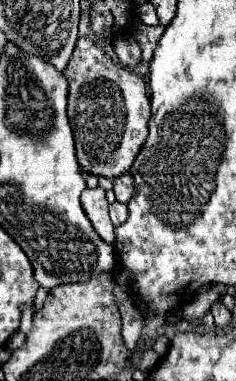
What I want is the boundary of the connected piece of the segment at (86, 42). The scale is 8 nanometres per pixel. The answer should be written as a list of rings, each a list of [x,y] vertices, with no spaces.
[[[81,37],[77,41],[63,73],[69,79],[69,121],[81,171],[111,179],[127,173],[129,165],[139,153],[139,147],[147,139],[151,107],[145,79],[129,69],[117,67],[111,55],[91,37]]]

